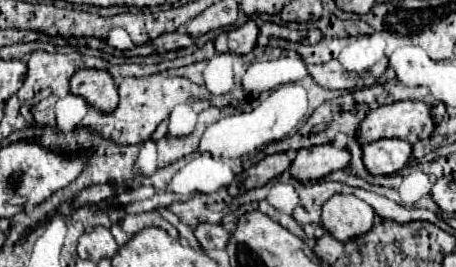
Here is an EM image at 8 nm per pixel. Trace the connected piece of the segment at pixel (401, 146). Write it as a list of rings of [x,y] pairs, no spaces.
[[[383,138],[363,146],[365,166],[371,174],[395,174],[403,170],[411,158],[413,146],[407,140]]]

